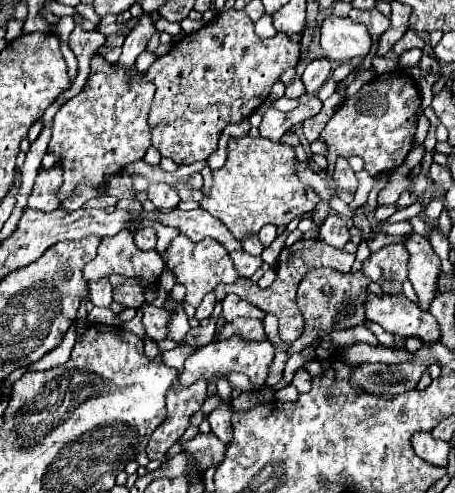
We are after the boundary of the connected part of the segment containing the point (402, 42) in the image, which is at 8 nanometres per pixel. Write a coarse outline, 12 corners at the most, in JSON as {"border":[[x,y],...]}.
{"border":[[407,31],[395,45],[395,55],[401,55],[413,47],[423,49],[425,41]]}

